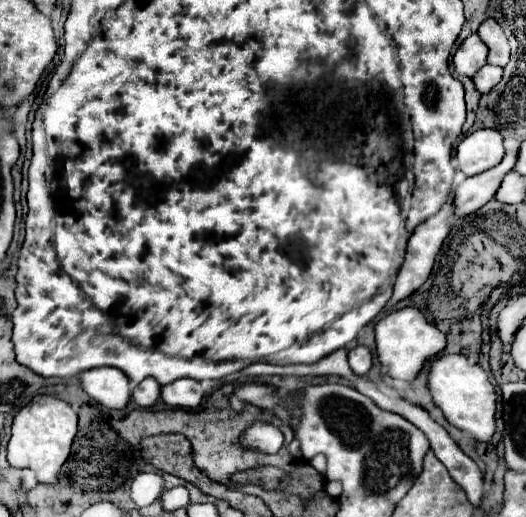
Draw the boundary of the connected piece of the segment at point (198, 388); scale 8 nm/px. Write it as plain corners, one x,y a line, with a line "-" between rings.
182,378
162,388
164,402
186,402
186,404
166,404
172,408
198,408
202,398
204,398
204,386
192,378

